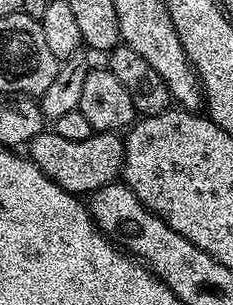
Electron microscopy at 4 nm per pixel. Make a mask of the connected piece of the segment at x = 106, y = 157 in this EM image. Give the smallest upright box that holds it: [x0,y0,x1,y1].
[28,130,125,194]

